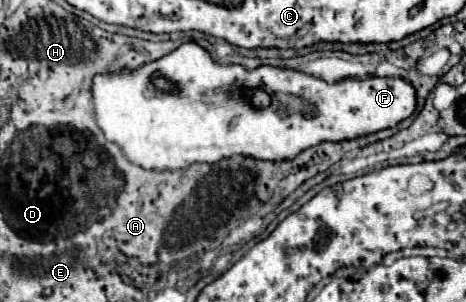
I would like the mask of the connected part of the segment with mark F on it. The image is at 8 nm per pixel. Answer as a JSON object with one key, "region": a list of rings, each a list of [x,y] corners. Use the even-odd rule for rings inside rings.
{"region":[[[185,42],[167,56],[147,62],[139,68],[121,68],[117,72],[105,72],[93,76],[91,86],[93,96],[93,116],[97,126],[103,130],[105,138],[119,144],[123,154],[131,164],[141,166],[143,170],[185,170],[195,162],[215,164],[231,156],[251,156],[255,160],[283,162],[293,160],[303,150],[313,148],[321,142],[343,142],[355,140],[385,128],[397,126],[401,120],[411,116],[417,108],[415,88],[401,78],[379,78],[369,76],[365,80],[343,80],[343,82],[325,82],[311,74],[303,74],[293,68],[275,68],[275,66],[257,66],[247,72],[237,64],[217,64],[211,54],[195,42]],[[161,70],[167,78],[179,84],[181,94],[171,96],[155,90],[149,82],[151,72]],[[237,88],[265,88],[273,96],[273,104],[263,110],[253,110],[247,100],[235,92]],[[311,102],[317,108],[317,114],[305,116],[301,108]]]}

